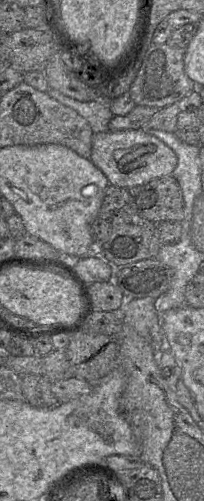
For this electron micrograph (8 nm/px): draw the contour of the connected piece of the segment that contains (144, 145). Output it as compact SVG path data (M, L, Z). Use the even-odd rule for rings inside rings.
M141 128L93 133L90 160L107 177L110 185L124 189L171 176L177 166L175 152Z

